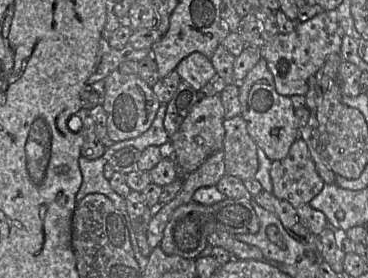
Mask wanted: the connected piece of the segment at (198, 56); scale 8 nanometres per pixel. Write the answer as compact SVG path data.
M194 52L184 58L175 70L182 82L198 91L217 77L217 73L209 60L202 53Z

